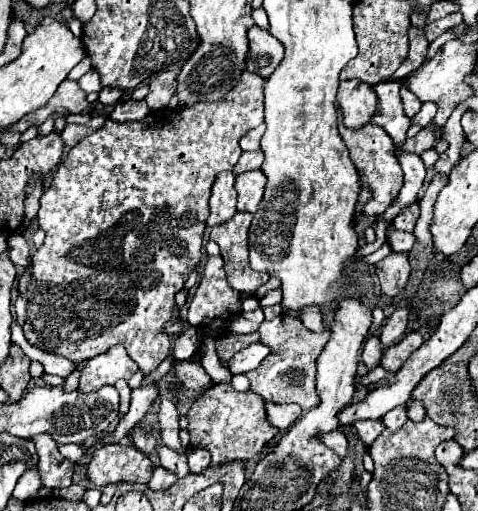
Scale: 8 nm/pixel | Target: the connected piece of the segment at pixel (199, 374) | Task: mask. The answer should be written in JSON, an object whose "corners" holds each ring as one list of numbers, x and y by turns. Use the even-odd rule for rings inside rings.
{"corners":[[198,348,192,358,176,362,174,372,176,372,180,388,194,390,194,392,200,394,200,392,204,392,204,390,208,390,212,386,212,378,206,374,200,360,202,360,202,348]]}

